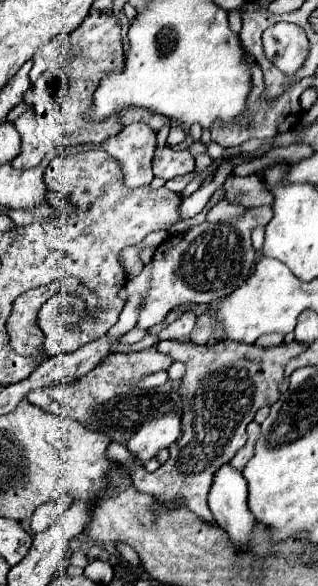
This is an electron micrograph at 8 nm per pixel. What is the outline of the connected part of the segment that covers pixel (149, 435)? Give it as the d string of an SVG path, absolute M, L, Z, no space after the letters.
M166 412L146 422L136 436L128 442L128 450L132 450L140 464L146 464L160 448L168 448L180 436L180 412Z

